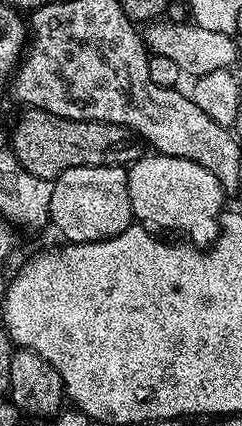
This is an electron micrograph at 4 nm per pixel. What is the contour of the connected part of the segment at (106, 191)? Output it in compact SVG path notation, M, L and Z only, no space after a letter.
M82 167L65 169L53 180L53 201L49 201L50 226L56 227L68 243L96 243L102 239L117 237L125 228L132 226L133 216L129 205L127 167Z

